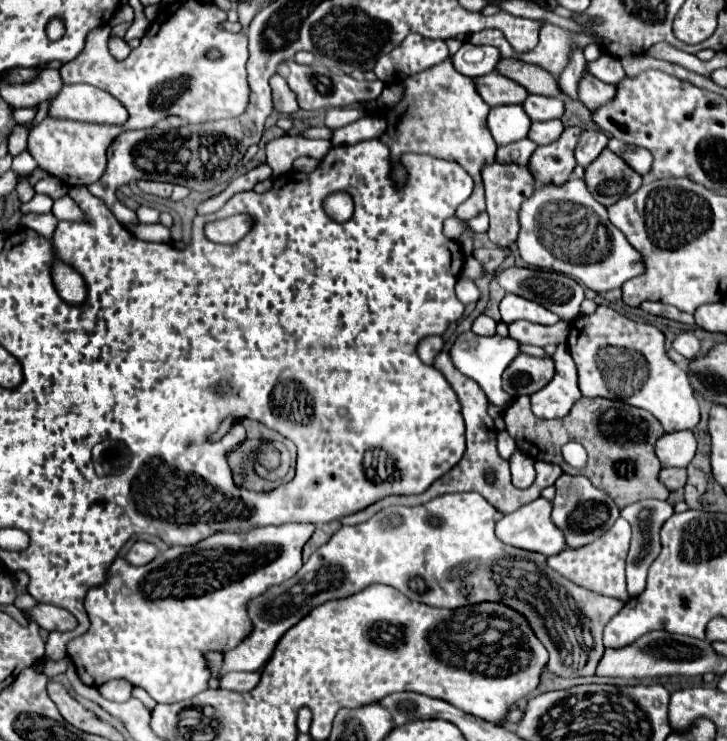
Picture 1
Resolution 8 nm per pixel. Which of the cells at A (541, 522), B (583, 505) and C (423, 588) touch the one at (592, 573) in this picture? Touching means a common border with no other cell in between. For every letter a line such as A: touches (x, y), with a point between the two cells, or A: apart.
A: touches (557, 553)
B: touches (596, 537)
C: touches (570, 580)

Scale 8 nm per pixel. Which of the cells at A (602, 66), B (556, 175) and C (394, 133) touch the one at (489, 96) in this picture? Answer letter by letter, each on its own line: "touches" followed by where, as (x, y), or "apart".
A: apart
B: apart
C: touches (479, 94)

